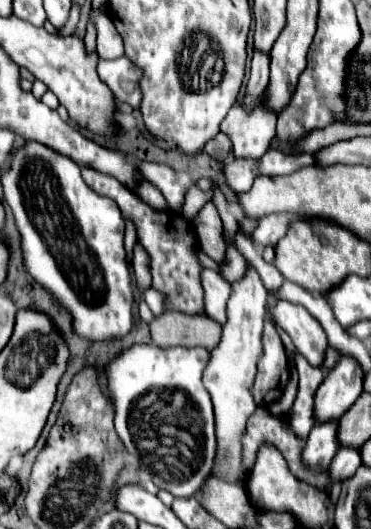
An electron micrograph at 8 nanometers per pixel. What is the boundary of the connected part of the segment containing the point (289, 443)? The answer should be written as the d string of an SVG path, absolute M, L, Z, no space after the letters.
M257 407L255 415L247 421L247 433L245 433L245 437L243 437L243 465L245 465L245 477L247 477L247 473L251 471L251 467L253 467L253 463L255 463L255 453L257 453L259 445L265 443L265 441L273 443L273 445L285 455L287 465L289 465L291 473L293 473L297 479L301 479L301 481L305 481L305 483L309 483L309 485L315 485L315 487L319 487L319 489L325 489L325 487L329 485L327 473L317 475L317 473L313 473L313 471L309 471L309 469L303 467L303 463L301 463L301 449L303 449L305 441L301 441L301 439L297 439L297 437L293 435L293 431L291 431L287 419L277 417L277 415L271 415L265 407Z

